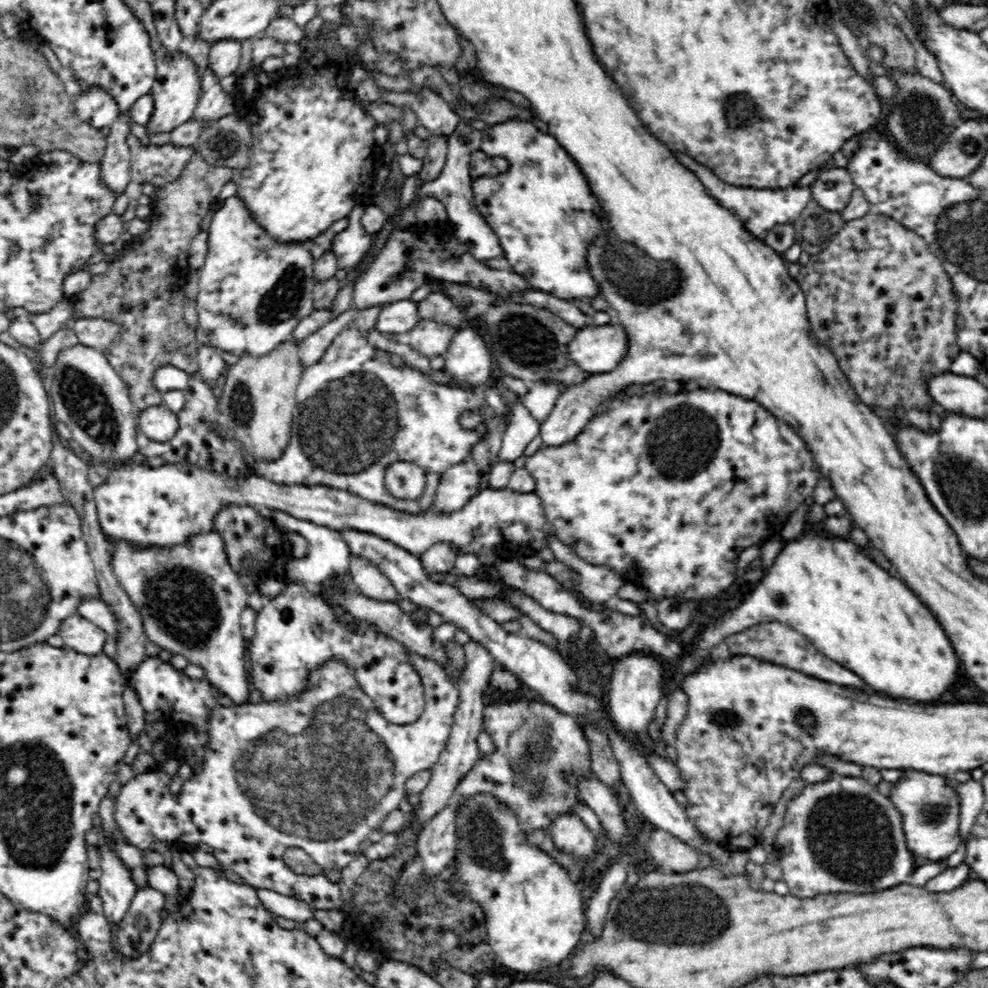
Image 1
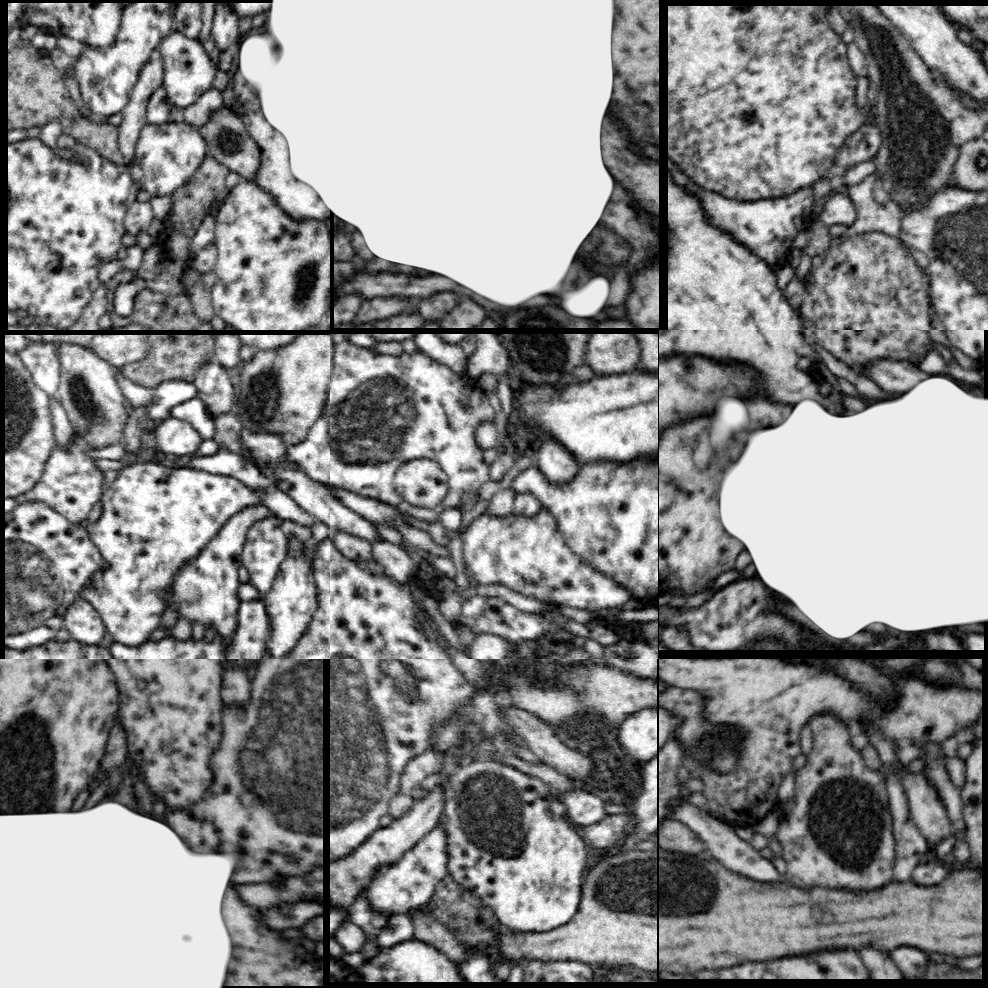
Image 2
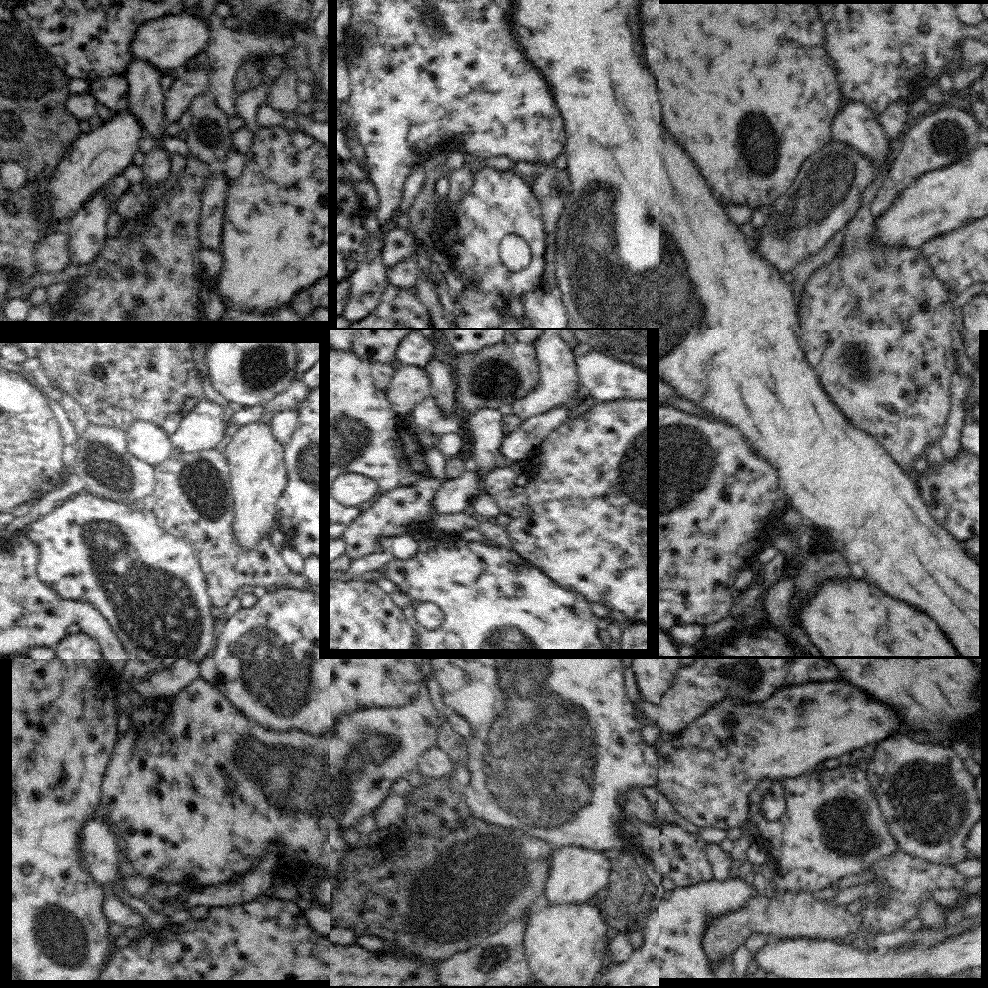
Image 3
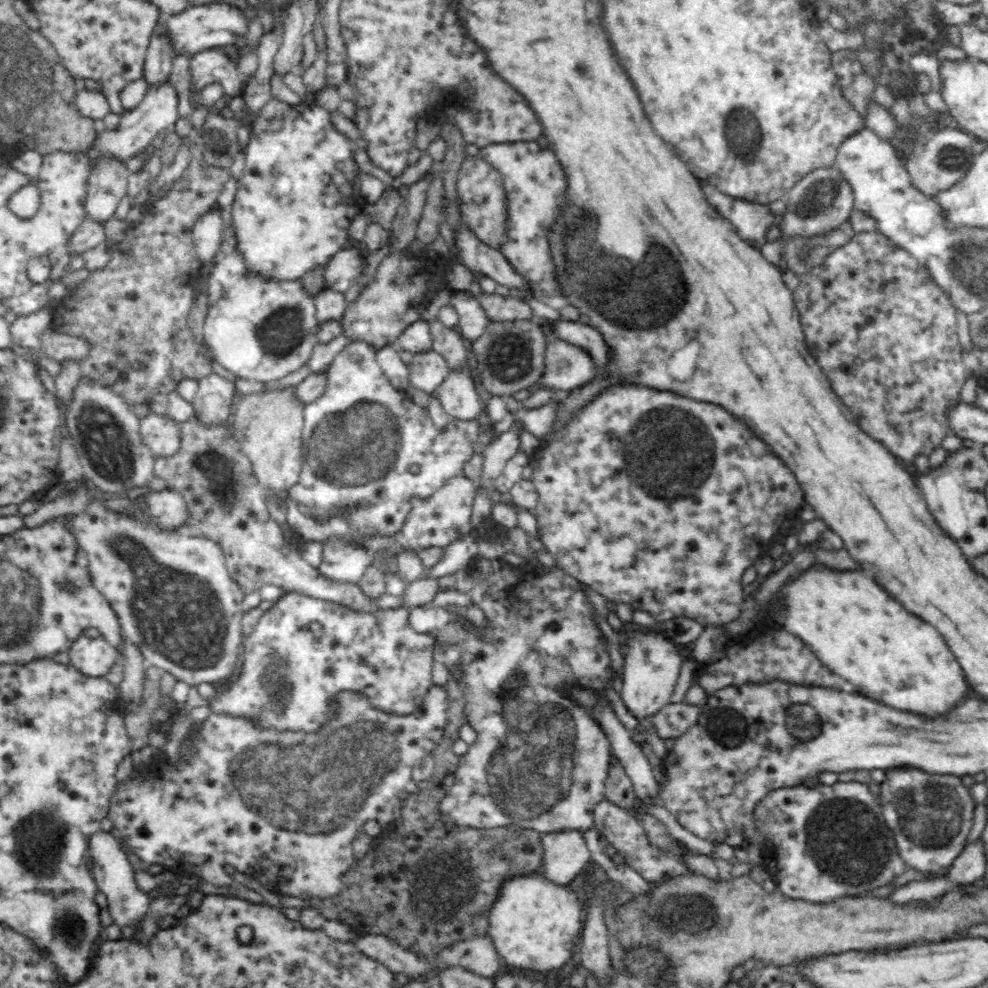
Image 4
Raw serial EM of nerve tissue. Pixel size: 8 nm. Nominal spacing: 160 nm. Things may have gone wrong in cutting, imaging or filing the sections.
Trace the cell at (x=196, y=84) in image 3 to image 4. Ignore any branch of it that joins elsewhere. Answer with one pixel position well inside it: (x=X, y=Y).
(x=215, y=66)

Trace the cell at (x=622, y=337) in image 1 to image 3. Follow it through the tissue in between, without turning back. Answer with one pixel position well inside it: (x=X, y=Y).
(x=560, y=385)

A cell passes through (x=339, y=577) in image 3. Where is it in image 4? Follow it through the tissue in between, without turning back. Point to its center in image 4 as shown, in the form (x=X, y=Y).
(x=458, y=555)

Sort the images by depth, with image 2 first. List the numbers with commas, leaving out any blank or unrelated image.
2, 1, 4, 3

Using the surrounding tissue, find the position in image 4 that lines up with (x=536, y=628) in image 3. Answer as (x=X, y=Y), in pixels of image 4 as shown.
(x=552, y=640)

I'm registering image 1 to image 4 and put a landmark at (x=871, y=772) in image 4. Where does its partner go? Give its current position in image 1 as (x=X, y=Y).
(x=876, y=773)

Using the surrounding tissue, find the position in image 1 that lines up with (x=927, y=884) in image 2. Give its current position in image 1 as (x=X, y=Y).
(x=934, y=887)

